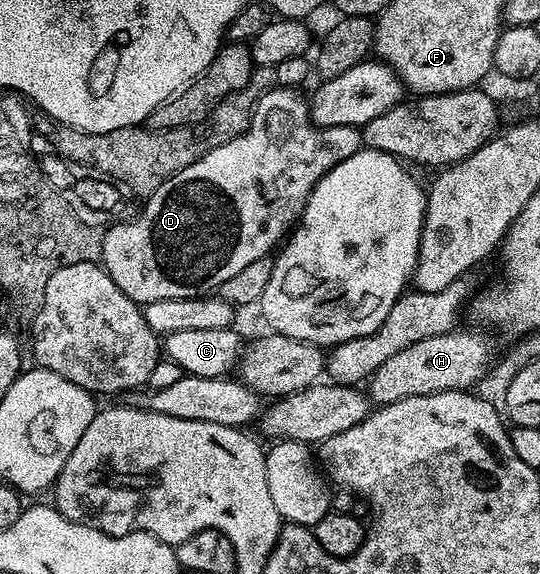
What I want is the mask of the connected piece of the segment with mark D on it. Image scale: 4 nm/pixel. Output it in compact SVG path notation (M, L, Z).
M295 88L264 90L251 117L251 126L244 134L207 150L205 156L201 156L193 164L189 164L189 168L181 168L181 172L177 172L172 178L165 180L165 184L161 184L161 188L157 188L157 192L151 194L136 217L117 222L109 227L106 236L103 238L101 265L113 280L113 284L117 284L117 288L121 288L121 292L125 292L125 296L129 296L134 302L146 304L153 300L202 298L218 291L219 286L225 284L225 280L233 280L233 276L237 276L237 272L241 272L241 268L253 264L253 260L268 257L284 241L288 231L298 223L299 215L302 214L316 184L332 168L341 164L341 160L349 160L349 156L353 156L358 150L364 149L363 131L360 127L317 126L311 119L311 107L308 99L302 98L299 93L300 91Z

